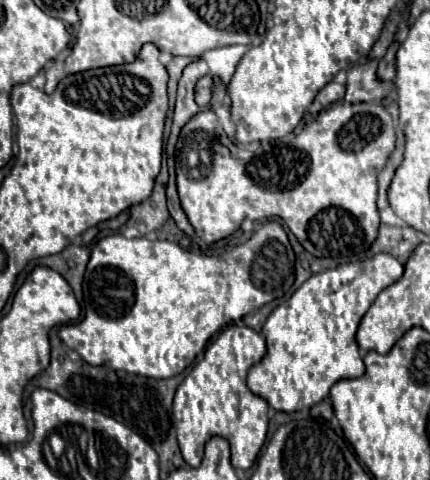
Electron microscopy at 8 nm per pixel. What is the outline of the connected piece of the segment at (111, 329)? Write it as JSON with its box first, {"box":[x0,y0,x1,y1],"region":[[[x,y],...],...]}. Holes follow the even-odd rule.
{"box":[60,221,294,379],"region":[[[278,221],[264,223],[246,243],[233,246],[220,255],[205,255],[184,249],[170,241],[148,241],[146,237],[126,239],[116,233],[100,239],[92,253],[84,275],[86,313],[82,321],[68,323],[60,329],[60,339],[72,347],[90,365],[110,365],[116,371],[128,371],[154,379],[166,379],[182,373],[208,339],[228,323],[240,321],[244,315],[262,305],[284,297],[294,283],[294,251],[286,231]],[[90,307],[102,319],[90,319]]]}

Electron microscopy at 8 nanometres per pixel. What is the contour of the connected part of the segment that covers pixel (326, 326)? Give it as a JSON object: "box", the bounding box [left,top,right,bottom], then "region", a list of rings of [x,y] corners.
{"box":[248,255,404,413],"region":[[[376,255],[374,259],[364,259],[348,265],[338,265],[336,269],[328,269],[312,275],[286,303],[278,305],[262,327],[262,335],[266,339],[266,355],[254,365],[248,373],[248,387],[254,395],[262,397],[272,409],[292,413],[300,409],[310,409],[324,401],[330,393],[330,387],[340,379],[354,379],[364,375],[364,361],[360,357],[360,349],[356,345],[356,331],[360,319],[374,303],[378,293],[392,283],[396,283],[404,273],[402,263],[392,255]]]}

